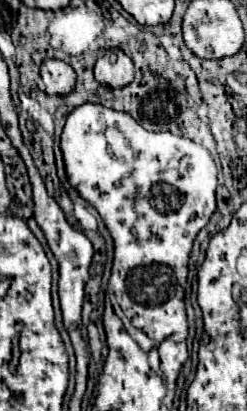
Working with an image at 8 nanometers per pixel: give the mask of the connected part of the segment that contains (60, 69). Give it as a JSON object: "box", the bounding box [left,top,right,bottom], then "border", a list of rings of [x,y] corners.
{"box":[41,60,75,96],"border":[[[45,60],[41,64],[41,78],[47,96],[67,96],[75,88],[75,70],[63,60]]]}

